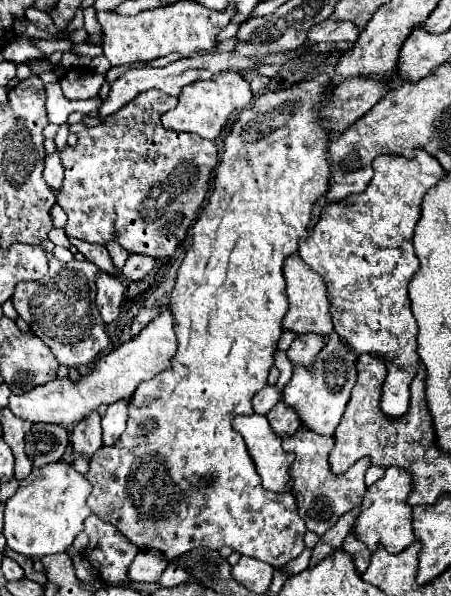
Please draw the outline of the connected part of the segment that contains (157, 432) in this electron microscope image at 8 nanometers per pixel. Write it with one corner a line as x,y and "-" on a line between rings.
308,80
294,84
284,90
276,92
264,92
260,94
250,108
244,108
238,114
238,122
232,126
230,134
226,136
226,154
222,152
220,164
218,164
218,176
214,182
214,192
208,198
208,206
204,206
202,216
196,220
192,228
192,246
188,248
184,262
178,270
176,286
172,290
170,310
176,318
176,336
178,336
178,352
172,358
172,370
166,370
142,384
138,384
136,392
130,398
128,404
128,428
112,446
102,446
94,458
90,456
90,470
86,472
86,480
92,484
92,492
88,496
88,508
92,514
100,516
106,522
112,522
120,534
124,534
130,544
138,546
140,550
158,550
166,556
168,562
172,562
178,556
184,556
186,552
194,548
206,548
206,550
220,550
222,546
232,548
240,556
250,556
256,560
262,560
266,564
272,564
274,568
284,566
286,562
294,560
304,550
304,534
306,526
304,520
296,512
296,499
292,492
285,493
270,492
262,488
262,480
254,468
254,462
250,460
250,454
246,452
246,444
238,432
232,428
232,420
238,414
252,414
252,396
266,386
268,370
274,364
274,352
276,344
282,334
282,318
288,310
286,300
286,284
282,276
282,264
284,260
298,250
298,242
308,236
308,224
312,218
312,206
314,202
328,190
328,174
330,166
326,162
326,148
328,148
328,132
320,128
320,106
322,100
326,100
326,84
320,84
320,80

